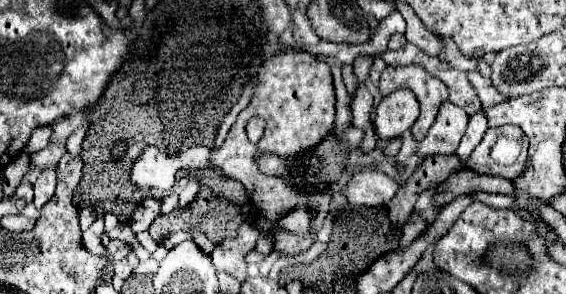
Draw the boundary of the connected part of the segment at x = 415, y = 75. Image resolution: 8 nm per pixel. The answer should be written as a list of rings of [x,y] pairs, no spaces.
[[[409,64],[409,66],[399,66],[399,68],[387,66],[379,80],[379,92],[385,98],[397,88],[409,88],[417,96],[421,114],[415,126],[411,128],[411,132],[415,140],[423,140],[441,104],[447,100],[447,86],[419,64]]]

